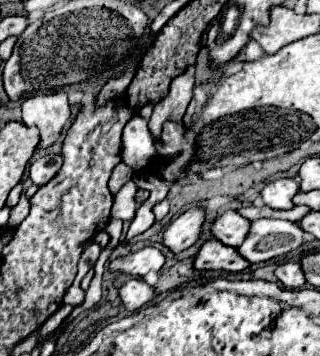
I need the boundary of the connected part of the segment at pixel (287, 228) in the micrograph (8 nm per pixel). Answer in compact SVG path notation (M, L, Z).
M254 220L250 222L250 232L246 240L236 246L238 254L250 264L266 262L274 256L284 256L298 250L304 242L304 232L296 222L288 220Z

